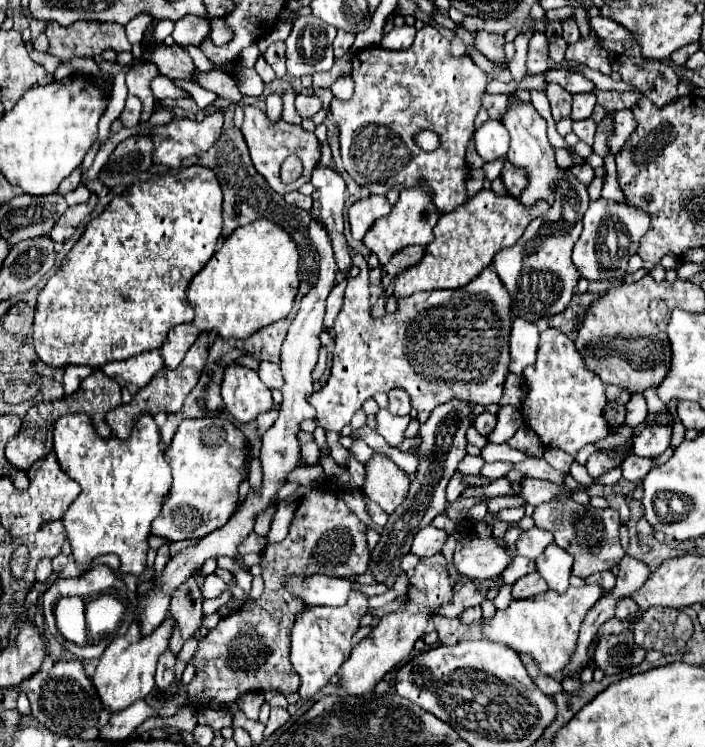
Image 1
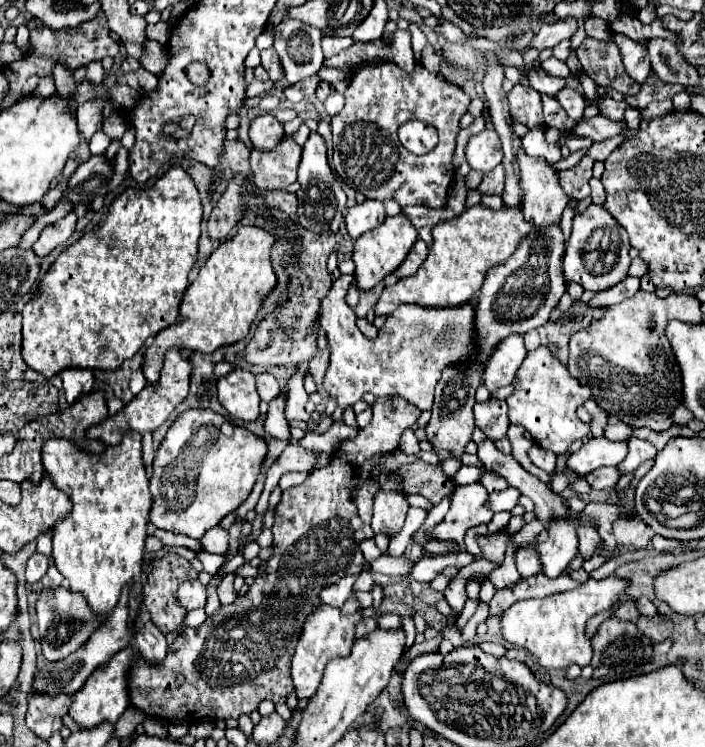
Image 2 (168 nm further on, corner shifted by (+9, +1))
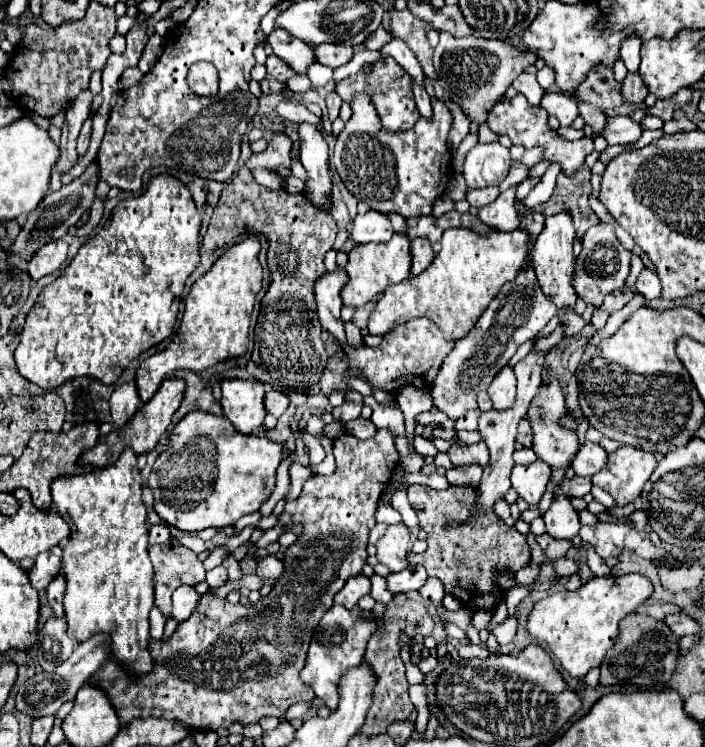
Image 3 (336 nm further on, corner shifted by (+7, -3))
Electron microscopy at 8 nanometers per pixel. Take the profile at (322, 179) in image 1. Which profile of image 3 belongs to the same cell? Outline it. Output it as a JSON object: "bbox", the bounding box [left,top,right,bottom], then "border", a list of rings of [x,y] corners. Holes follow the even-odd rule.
{"bbox":[299,123,333,213],"border":[[[309,123],[299,125],[299,141],[301,141],[299,157],[307,171],[305,197],[309,197],[309,203],[315,209],[321,209],[321,213],[331,213],[333,181],[329,175],[327,141],[323,139],[321,131]]]}

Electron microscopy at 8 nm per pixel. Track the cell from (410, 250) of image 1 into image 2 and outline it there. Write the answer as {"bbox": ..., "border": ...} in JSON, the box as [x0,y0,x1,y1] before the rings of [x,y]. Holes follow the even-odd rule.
{"bbox":[395,239,429,277],"border":[[[417,239],[415,245],[411,247],[407,259],[405,259],[405,261],[399,265],[399,269],[395,271],[395,277],[409,277],[409,275],[415,275],[417,269],[423,265],[427,253],[429,253],[427,243],[423,243],[421,239]]]}

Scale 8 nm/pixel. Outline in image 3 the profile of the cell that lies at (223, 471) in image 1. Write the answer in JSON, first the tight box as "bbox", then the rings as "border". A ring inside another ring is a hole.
{"bbox":[147,413,281,533],"border":[[[189,413],[171,431],[149,475],[147,485],[155,495],[153,509],[167,525],[189,533],[235,525],[239,517],[259,511],[269,499],[279,463],[281,445],[259,435],[239,433],[225,417]]]}

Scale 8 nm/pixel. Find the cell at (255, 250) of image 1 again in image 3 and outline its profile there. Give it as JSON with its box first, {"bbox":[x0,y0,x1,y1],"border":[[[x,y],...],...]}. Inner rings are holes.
{"bbox":[137,235,263,401],"border":[[[255,235],[229,247],[213,267],[195,281],[185,297],[185,311],[171,343],[165,351],[159,351],[145,359],[137,369],[137,387],[141,401],[149,401],[161,381],[173,373],[173,369],[203,371],[219,361],[239,357],[247,351],[249,321],[255,305],[255,297],[263,285],[263,267],[259,263],[261,243]]]}

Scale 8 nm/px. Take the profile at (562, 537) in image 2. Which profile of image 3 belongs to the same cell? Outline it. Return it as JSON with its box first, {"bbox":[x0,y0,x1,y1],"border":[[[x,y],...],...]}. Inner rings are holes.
{"bbox":[543,495,581,541],"border":[[[565,495],[555,497],[549,511],[543,515],[543,521],[547,525],[547,533],[553,539],[569,539],[569,541],[573,541],[573,537],[579,535],[581,525],[579,525],[577,511],[573,509],[573,505],[569,503],[569,499]]]}

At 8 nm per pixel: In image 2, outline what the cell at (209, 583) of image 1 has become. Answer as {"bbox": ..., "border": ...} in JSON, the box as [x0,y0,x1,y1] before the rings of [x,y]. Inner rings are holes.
{"bbox":[177,579,205,611],"border":[[[197,579],[195,581],[183,581],[177,589],[177,601],[187,611],[205,607],[205,585],[201,585]]]}

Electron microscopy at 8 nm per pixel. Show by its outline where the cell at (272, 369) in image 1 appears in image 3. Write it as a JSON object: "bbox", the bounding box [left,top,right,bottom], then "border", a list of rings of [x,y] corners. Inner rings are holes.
{"bbox":[265,385,289,417],"border":[[[265,385],[265,409],[267,409],[271,415],[279,417],[279,415],[287,409],[287,405],[289,405],[289,399],[287,399],[285,393],[275,391],[273,387]]]}

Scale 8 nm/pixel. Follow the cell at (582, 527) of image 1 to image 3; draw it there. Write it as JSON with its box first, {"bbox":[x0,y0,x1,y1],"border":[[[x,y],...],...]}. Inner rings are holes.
{"bbox":[447,443,489,465],"border":[[[477,443],[477,445],[451,445],[447,451],[449,459],[453,465],[489,465],[489,449],[485,443]]]}

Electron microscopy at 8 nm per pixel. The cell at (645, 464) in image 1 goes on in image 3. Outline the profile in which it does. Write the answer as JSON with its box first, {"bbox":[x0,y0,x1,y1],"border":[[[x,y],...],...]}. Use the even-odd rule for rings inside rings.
{"bbox":[561,477,593,497],"border":[[[573,477],[573,479],[565,479],[561,483],[561,491],[569,497],[583,497],[591,491],[593,483],[591,483],[591,477]]]}

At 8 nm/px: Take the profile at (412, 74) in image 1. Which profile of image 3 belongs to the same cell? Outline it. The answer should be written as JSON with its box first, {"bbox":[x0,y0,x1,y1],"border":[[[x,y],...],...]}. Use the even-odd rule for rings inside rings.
{"bbox":[333,93,453,219],"border":[[[357,93],[357,97],[353,97],[353,115],[337,135],[333,155],[333,167],[353,197],[365,201],[375,211],[395,211],[405,219],[431,215],[437,197],[445,193],[453,175],[447,145],[453,115],[445,101],[437,97],[431,97],[431,107],[435,111],[433,119],[421,117],[413,129],[405,133],[389,133],[389,129],[381,125],[381,119],[373,109],[373,101],[369,101],[365,93]]]}

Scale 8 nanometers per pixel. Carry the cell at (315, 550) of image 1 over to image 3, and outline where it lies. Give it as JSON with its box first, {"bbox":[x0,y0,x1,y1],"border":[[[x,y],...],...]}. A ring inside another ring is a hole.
{"bbox":[89,429,399,729],"border":[[[377,429],[377,435],[367,441],[343,433],[333,441],[333,455],[337,461],[335,473],[309,477],[301,495],[295,501],[287,501],[283,513],[279,515],[281,525],[289,527],[291,523],[299,523],[303,531],[297,535],[297,541],[287,547],[283,555],[285,571],[267,597],[261,597],[257,603],[249,603],[245,609],[239,607],[239,611],[233,611],[237,615],[231,615],[229,601],[203,595],[193,617],[183,621],[173,637],[165,641],[149,641],[153,669],[145,673],[145,677],[129,681],[129,677],[125,677],[125,669],[121,669],[117,661],[107,661],[89,679],[89,683],[97,683],[113,701],[121,725],[127,725],[137,717],[173,719],[193,729],[219,729],[231,727],[233,723],[249,725],[257,723],[265,715],[281,719],[293,703],[311,701],[315,697],[313,689],[299,679],[299,671],[305,665],[307,647],[323,613],[333,605],[333,595],[345,585],[349,577],[359,575],[367,563],[369,531],[375,527],[373,513],[395,465],[399,463],[395,435],[389,429]]]}

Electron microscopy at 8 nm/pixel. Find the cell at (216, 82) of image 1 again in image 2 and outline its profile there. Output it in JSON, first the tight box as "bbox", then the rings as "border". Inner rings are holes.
{"bbox":[139,41,167,75],"border":[[[145,41],[143,43],[143,55],[141,55],[139,63],[147,71],[159,75],[159,69],[163,69],[163,65],[167,65],[167,51],[165,51],[165,47],[159,45],[157,41]]]}

